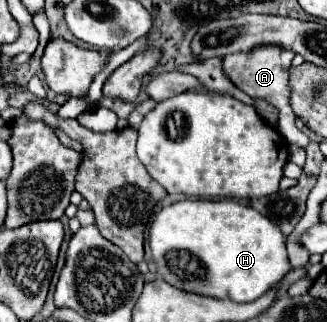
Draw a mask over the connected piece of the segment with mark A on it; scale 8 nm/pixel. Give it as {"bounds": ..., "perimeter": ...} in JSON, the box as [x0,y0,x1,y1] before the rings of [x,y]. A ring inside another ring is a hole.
{"bounds":[222,45,310,147],"perimeter":[[[258,45],[254,47],[250,53],[234,53],[234,55],[226,55],[222,59],[222,69],[224,75],[238,87],[242,89],[246,95],[250,95],[252,99],[262,99],[266,103],[270,103],[272,107],[278,109],[280,113],[280,133],[286,137],[288,143],[296,143],[300,147],[308,147],[310,139],[296,129],[294,125],[294,111],[290,109],[290,83],[288,83],[288,69],[290,63],[294,59],[294,51],[284,49],[280,45]]]}

